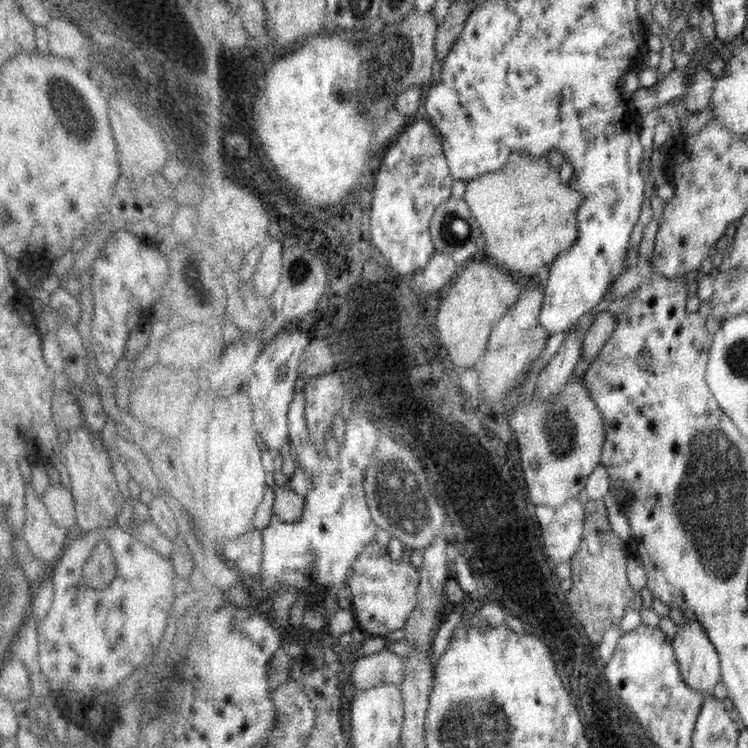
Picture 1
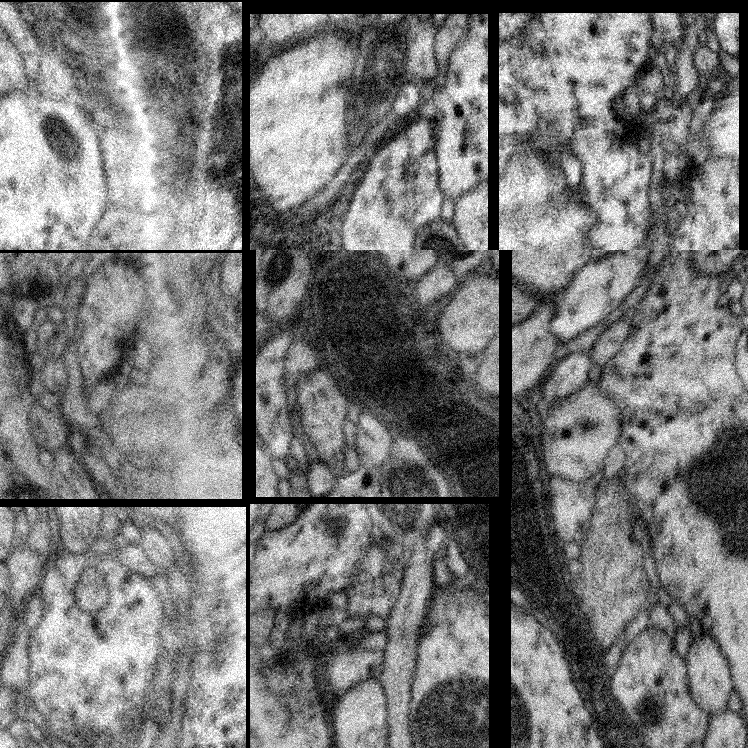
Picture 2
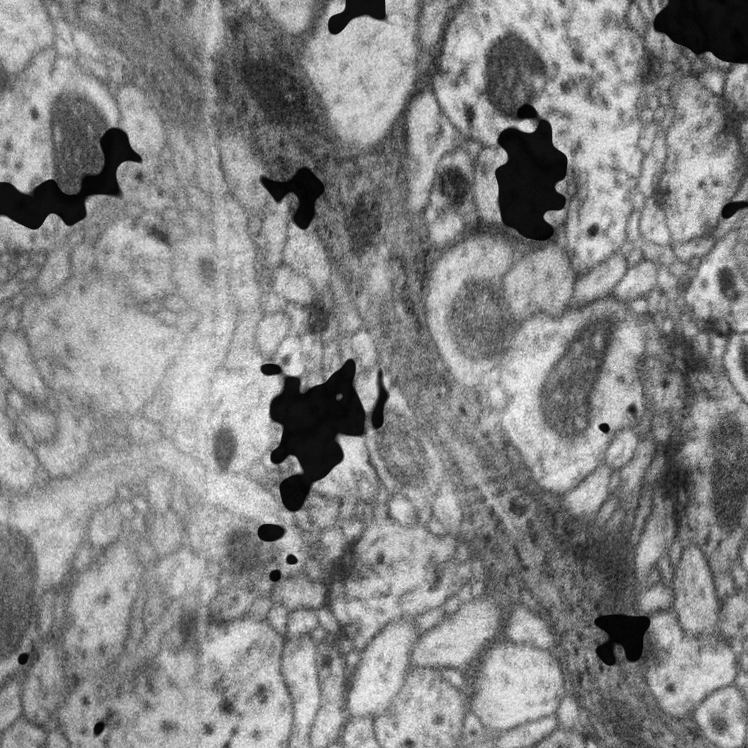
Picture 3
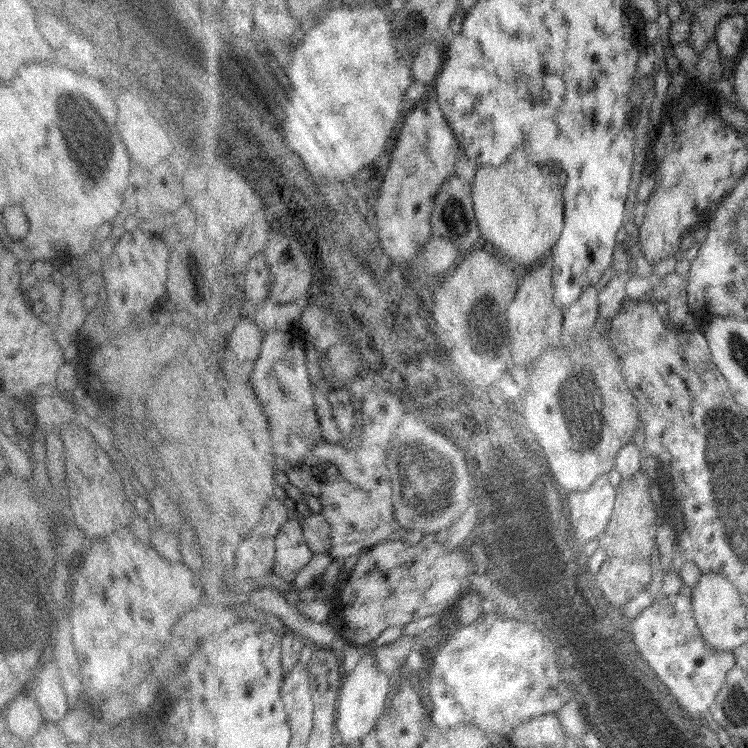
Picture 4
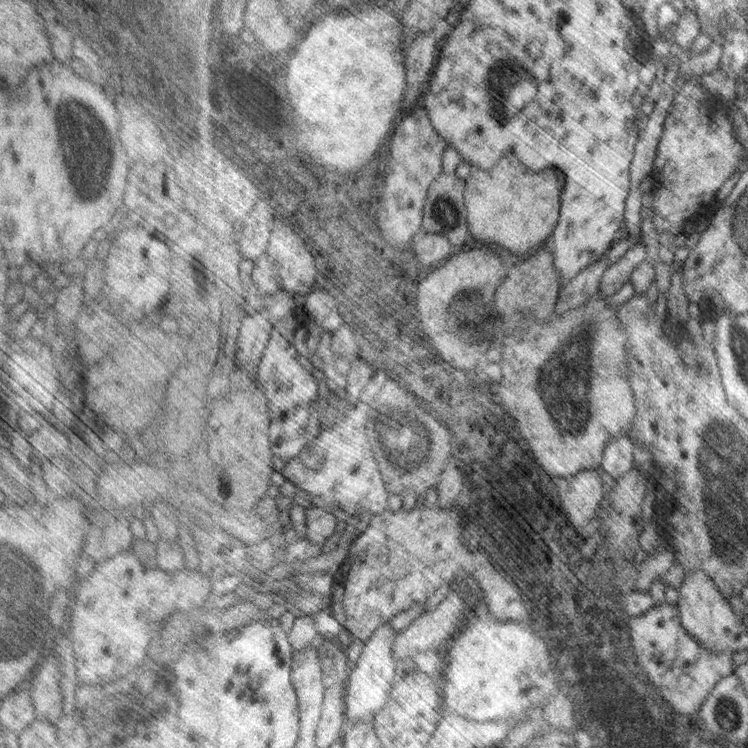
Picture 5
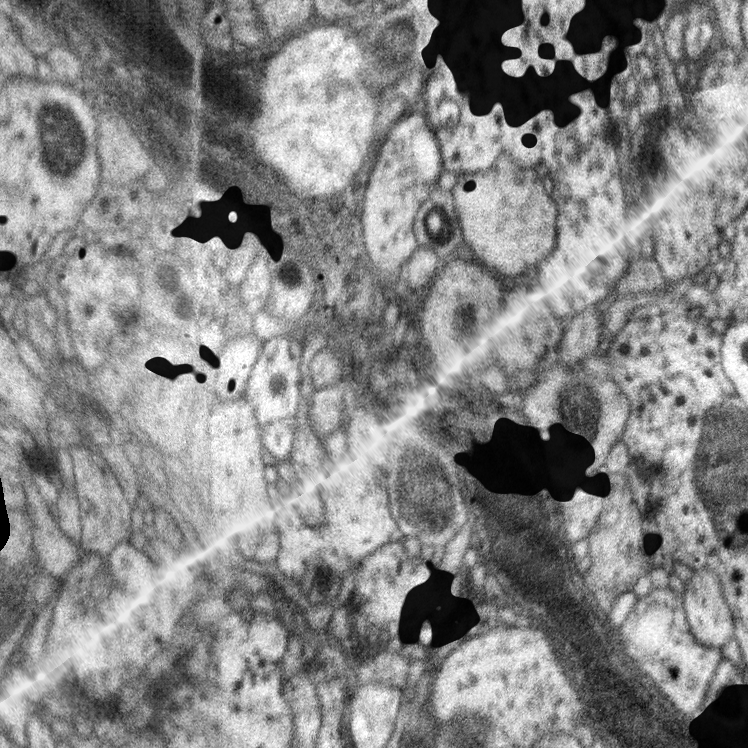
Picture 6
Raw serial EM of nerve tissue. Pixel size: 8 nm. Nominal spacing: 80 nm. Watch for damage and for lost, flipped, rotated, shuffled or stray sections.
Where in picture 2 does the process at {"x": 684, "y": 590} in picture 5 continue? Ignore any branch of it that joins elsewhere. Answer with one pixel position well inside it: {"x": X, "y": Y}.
{"x": 711, "y": 681}

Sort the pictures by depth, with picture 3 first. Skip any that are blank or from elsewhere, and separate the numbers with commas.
3, 5, 4, 6, 1, 2

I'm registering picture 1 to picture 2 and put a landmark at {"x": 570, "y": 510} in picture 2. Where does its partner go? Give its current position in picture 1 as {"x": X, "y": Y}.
{"x": 556, "y": 538}

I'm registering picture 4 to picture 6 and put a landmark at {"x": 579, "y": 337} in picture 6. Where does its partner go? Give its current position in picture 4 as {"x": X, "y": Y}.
{"x": 573, "y": 339}

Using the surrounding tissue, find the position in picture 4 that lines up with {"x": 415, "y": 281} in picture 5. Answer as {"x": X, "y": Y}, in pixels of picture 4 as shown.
{"x": 426, "y": 285}

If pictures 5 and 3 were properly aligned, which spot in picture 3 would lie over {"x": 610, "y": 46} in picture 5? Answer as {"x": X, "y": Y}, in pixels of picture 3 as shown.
{"x": 617, "y": 56}

